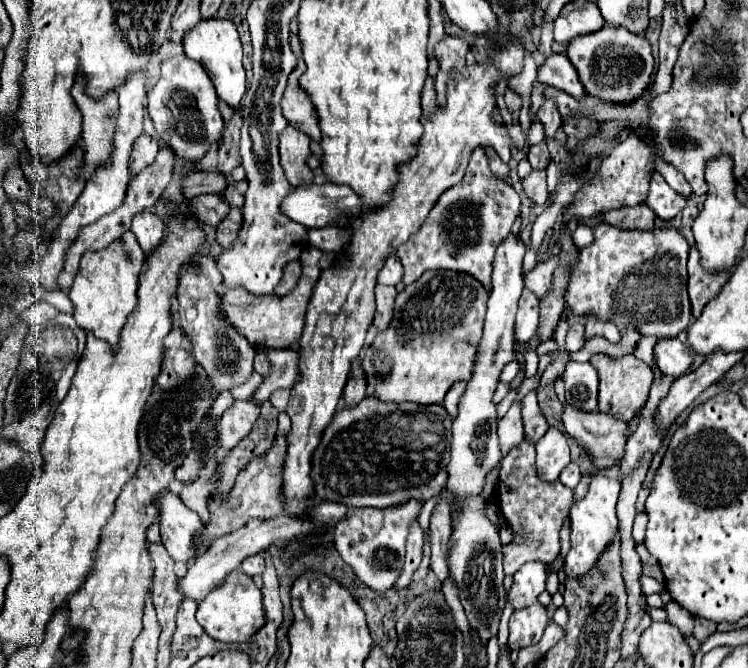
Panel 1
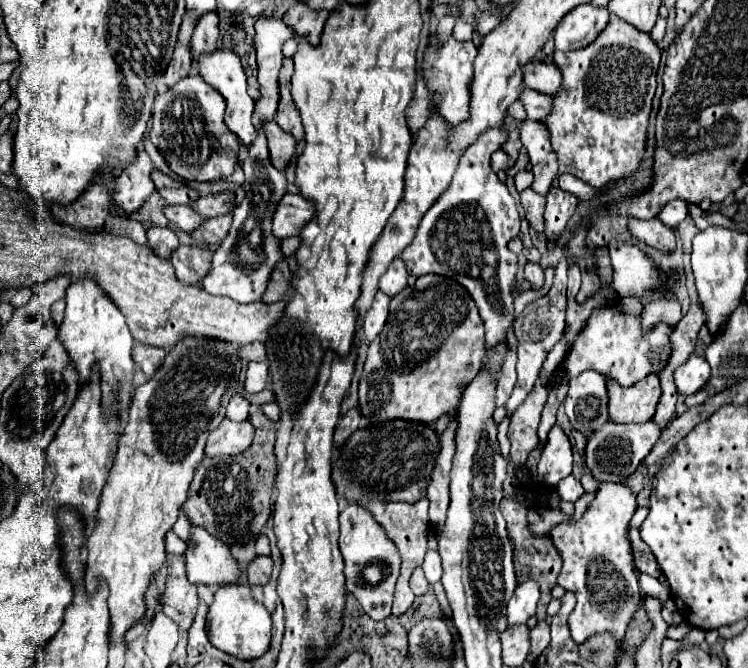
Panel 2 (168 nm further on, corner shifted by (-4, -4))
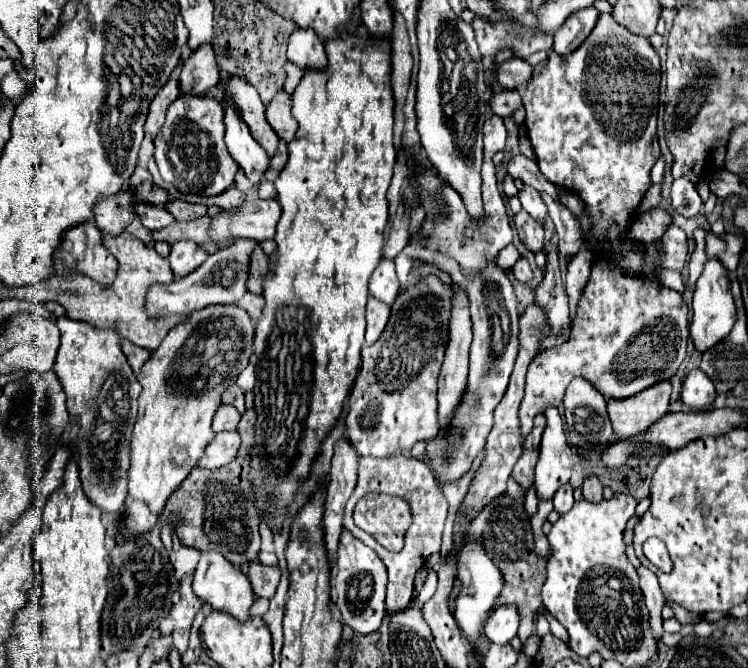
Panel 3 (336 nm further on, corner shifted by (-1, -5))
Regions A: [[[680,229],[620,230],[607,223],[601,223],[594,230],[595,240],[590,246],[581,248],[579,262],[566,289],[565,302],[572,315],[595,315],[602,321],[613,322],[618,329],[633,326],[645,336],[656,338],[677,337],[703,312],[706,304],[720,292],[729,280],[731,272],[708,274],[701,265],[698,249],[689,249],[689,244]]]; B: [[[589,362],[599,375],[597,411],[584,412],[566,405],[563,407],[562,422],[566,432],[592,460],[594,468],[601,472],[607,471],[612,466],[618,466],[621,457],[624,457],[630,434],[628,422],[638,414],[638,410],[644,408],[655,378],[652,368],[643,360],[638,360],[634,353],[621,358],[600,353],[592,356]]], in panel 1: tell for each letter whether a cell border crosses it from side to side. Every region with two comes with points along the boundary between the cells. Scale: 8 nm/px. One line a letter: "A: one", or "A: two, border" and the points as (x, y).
A: two, border (689, 249), (686, 261), (686, 291), (690, 304), (690, 319), (692, 321)
B: two, border (597, 411), (611, 413), (615, 417), (627, 422)

